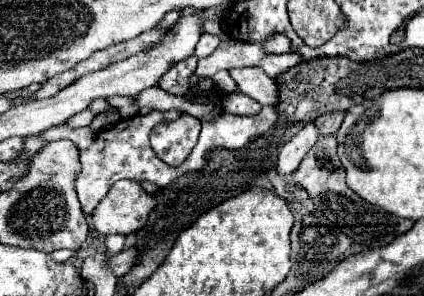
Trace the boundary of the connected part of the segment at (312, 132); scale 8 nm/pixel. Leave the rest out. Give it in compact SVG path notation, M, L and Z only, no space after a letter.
M313 121L305 123L303 129L301 129L289 143L283 145L281 155L279 155L279 159L277 159L277 173L279 173L279 175L285 175L285 177L291 175L291 173L299 167L303 155L313 147L313 143L315 143L317 139L319 139L317 125L315 125Z

